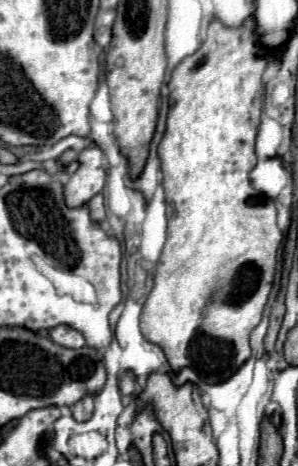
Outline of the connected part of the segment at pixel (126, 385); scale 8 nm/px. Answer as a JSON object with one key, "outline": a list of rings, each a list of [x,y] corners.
{"outline":[[[131,371],[123,373],[121,379],[119,379],[119,389],[121,389],[121,393],[123,393],[123,395],[133,395],[133,393],[135,393],[135,387],[137,387],[137,381],[135,381],[133,373],[131,373]]]}

